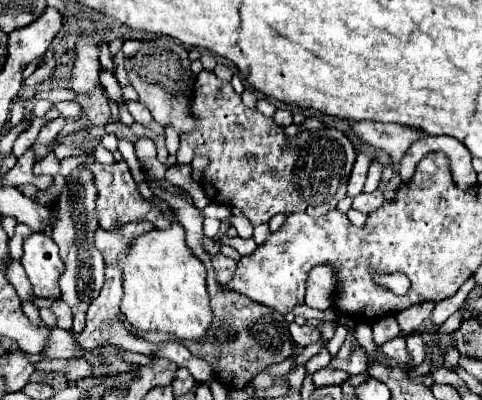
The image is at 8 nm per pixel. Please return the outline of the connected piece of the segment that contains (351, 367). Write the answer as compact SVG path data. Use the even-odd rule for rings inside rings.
M357 348L357 352L347 360L339 360L339 358L331 360L333 370L343 370L343 372L347 372L351 376L353 374L363 374L367 370L367 366L369 366L369 358L365 356L365 352L361 348Z

